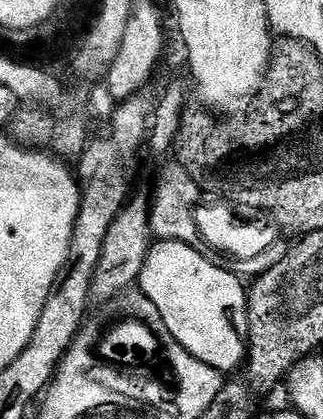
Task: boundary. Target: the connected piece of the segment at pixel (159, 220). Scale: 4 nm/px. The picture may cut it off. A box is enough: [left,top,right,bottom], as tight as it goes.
[149,163,290,279]

